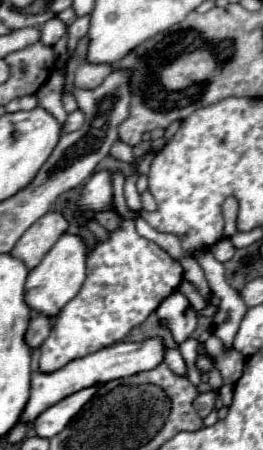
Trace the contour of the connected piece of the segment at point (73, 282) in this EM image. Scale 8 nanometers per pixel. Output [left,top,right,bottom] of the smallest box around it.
[25,234,87,318]

